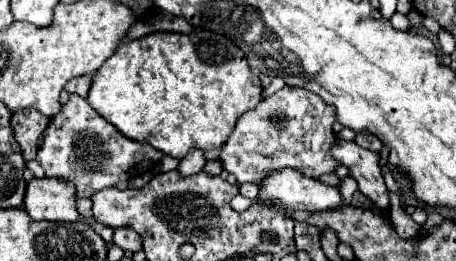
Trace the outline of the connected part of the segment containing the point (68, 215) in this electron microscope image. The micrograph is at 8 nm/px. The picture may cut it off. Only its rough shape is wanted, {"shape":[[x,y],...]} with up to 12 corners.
{"shape":[[34,177],[24,209],[34,221],[78,221],[76,191]]}

